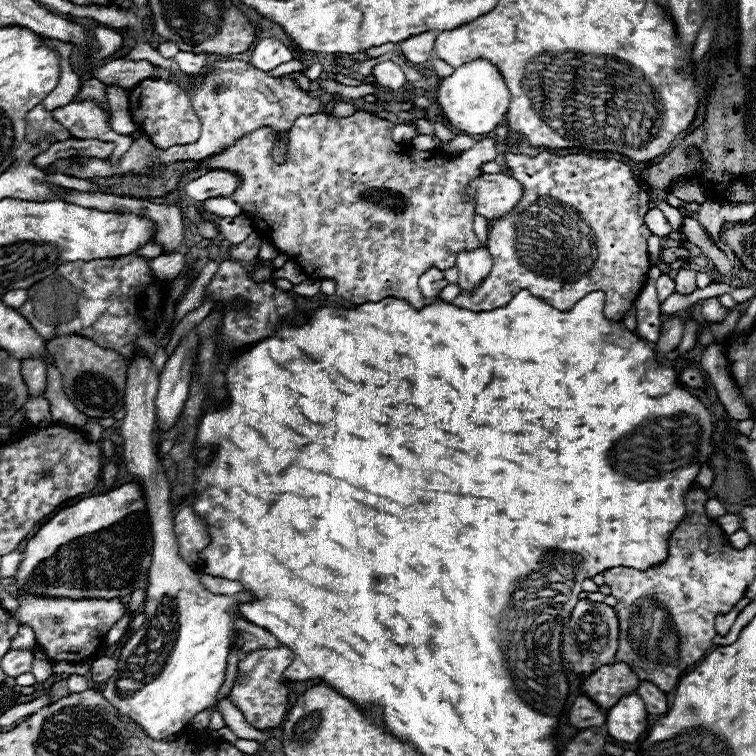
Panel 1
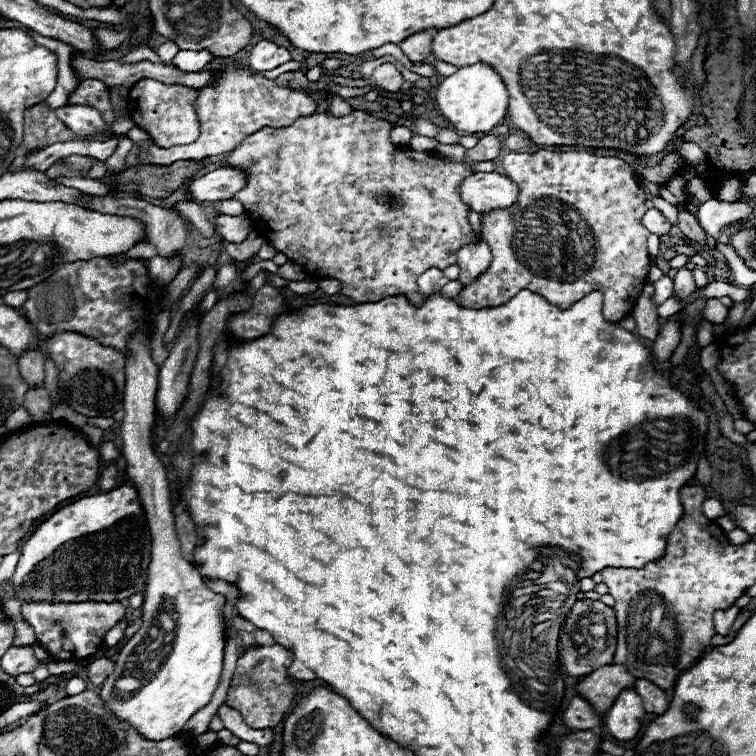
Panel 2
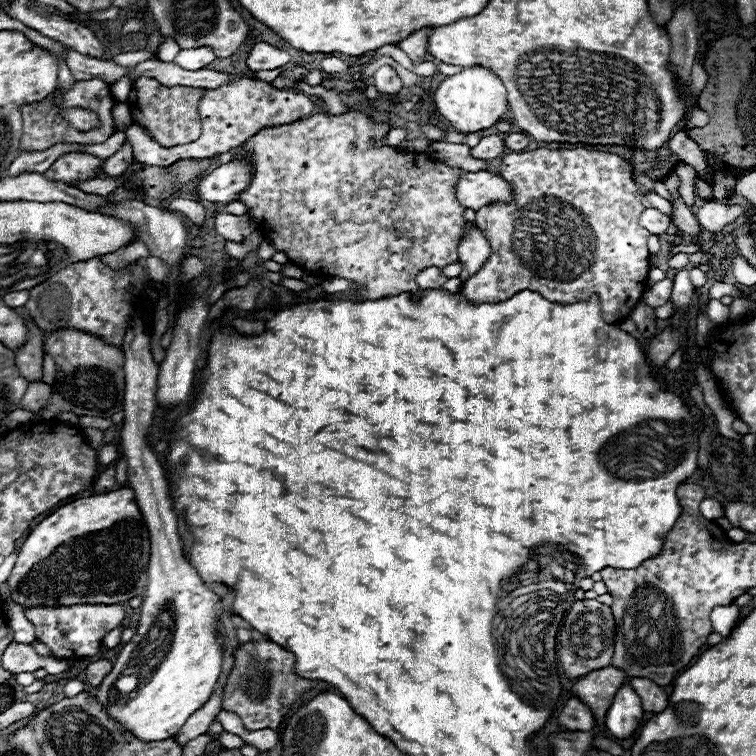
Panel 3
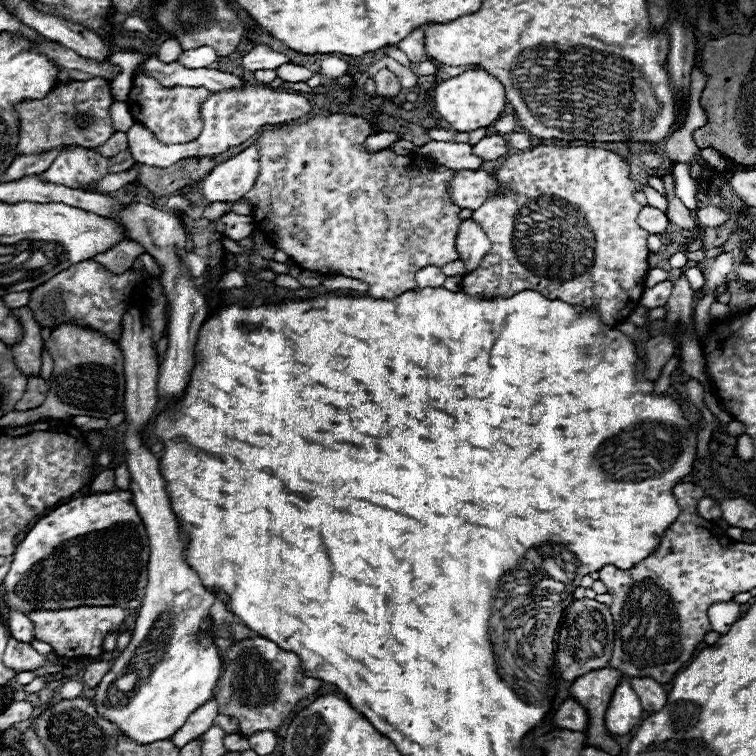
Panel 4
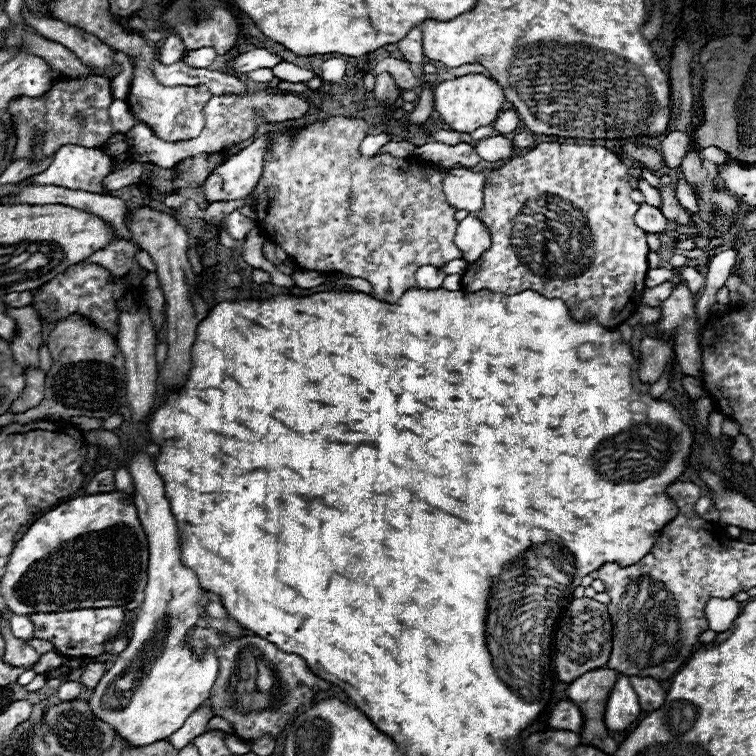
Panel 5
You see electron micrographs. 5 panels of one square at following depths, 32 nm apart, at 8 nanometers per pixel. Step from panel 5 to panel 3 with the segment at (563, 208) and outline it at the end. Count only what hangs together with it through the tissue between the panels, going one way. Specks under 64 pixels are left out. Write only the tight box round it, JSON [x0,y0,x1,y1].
[462,148,650,322]

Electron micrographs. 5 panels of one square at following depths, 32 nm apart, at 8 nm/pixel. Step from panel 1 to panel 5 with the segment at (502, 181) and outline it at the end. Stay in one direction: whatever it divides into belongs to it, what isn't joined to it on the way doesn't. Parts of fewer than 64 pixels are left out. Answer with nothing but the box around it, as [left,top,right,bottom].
[442,168,484,212]

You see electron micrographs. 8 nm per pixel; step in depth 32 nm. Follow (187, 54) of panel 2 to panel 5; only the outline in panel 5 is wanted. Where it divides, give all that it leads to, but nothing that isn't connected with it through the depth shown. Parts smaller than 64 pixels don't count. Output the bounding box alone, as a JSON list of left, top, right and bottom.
[184,48,216,68]

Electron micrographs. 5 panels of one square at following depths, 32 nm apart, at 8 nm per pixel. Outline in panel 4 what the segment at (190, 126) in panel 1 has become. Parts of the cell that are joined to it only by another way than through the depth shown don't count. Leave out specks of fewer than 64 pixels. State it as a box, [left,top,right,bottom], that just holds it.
[128,72,210,144]

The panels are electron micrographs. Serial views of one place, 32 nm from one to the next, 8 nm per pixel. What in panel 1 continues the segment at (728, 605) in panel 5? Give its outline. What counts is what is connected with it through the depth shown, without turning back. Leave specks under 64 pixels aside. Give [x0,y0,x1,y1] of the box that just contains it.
[716,608,738,636]

